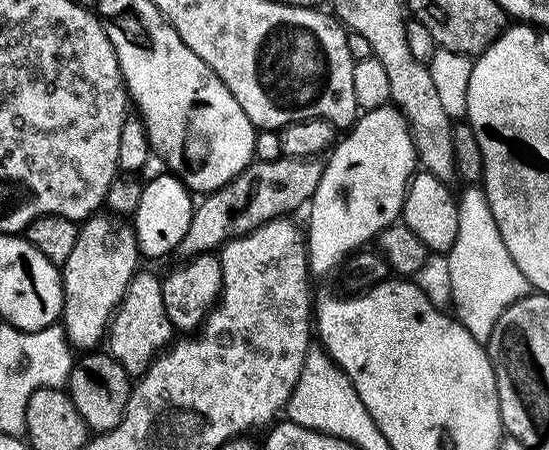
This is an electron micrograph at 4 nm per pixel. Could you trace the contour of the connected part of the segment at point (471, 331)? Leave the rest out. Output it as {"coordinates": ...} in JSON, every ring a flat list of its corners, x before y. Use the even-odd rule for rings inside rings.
{"coordinates":[[470,183,465,188,456,197,458,226,455,242,447,256,452,309,456,320,464,326,468,335,484,343,492,335,496,319,500,319,500,315,513,301,518,301,531,292,532,286,524,271,516,267,512,255,508,255,508,247,504,247,504,239,500,239,500,231,496,227,496,221,492,219,492,209,488,207,481,184]]}

